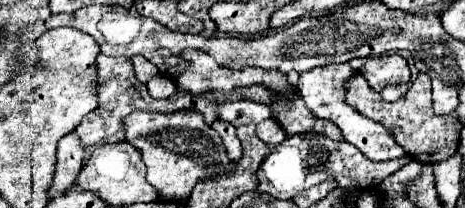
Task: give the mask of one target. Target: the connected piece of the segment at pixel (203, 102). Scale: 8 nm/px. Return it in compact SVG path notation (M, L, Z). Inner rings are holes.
M99 54L97 62L101 62L103 68L103 78L101 84L97 86L97 96L99 96L99 108L95 108L93 112L89 112L83 122L75 128L75 134L79 136L79 140L89 148L97 142L103 142L105 138L113 136L115 132L111 132L111 128L117 124L119 128L123 128L123 120L125 116L129 116L131 112L137 110L151 110L151 112L175 112L175 110L183 110L183 108L197 108L203 116L207 124L213 124L213 120L217 118L217 110L219 110L219 100L215 100L215 96L191 96L189 92L175 92L173 96L169 96L167 100L155 100L149 96L147 86L141 84L139 80L135 80L133 74L133 66L129 58L109 58ZM107 68L113 70L113 74L107 74Z

